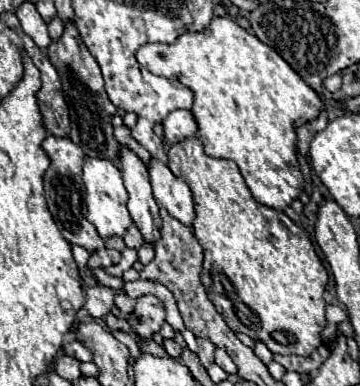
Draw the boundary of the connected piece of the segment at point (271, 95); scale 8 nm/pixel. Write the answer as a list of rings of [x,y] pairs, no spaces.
[[[214,17],[204,31],[182,33],[176,43],[146,43],[138,49],[136,59],[142,67],[154,75],[166,79],[178,79],[192,89],[194,103],[192,115],[198,123],[198,139],[204,145],[204,153],[210,157],[224,157],[238,165],[252,197],[272,209],[282,211],[302,189],[302,173],[296,159],[296,129],[312,121],[322,107],[320,97],[308,87],[302,77],[268,45],[244,31],[230,17]]]

